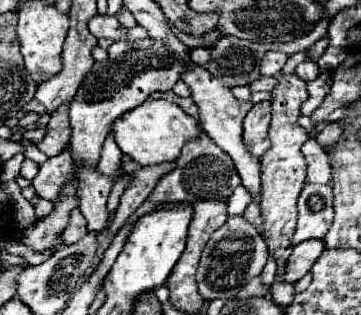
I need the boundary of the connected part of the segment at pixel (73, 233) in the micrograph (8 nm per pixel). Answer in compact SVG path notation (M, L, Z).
M74 209L72 219L70 219L70 227L62 233L62 239L64 239L64 243L76 243L84 233L88 233L84 217L82 217L82 213L78 209Z

